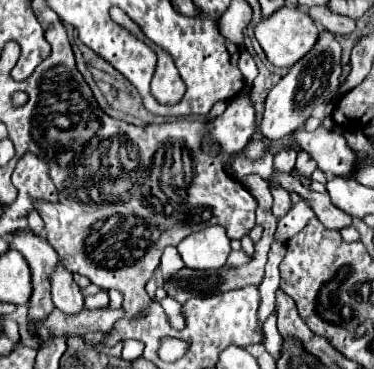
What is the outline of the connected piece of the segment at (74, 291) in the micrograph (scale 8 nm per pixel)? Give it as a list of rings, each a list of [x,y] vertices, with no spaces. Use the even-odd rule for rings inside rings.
[[[57,265],[57,271],[53,273],[53,287],[51,287],[53,303],[59,311],[73,315],[83,311],[83,295],[77,283],[73,281],[71,273],[65,271],[63,265]]]

